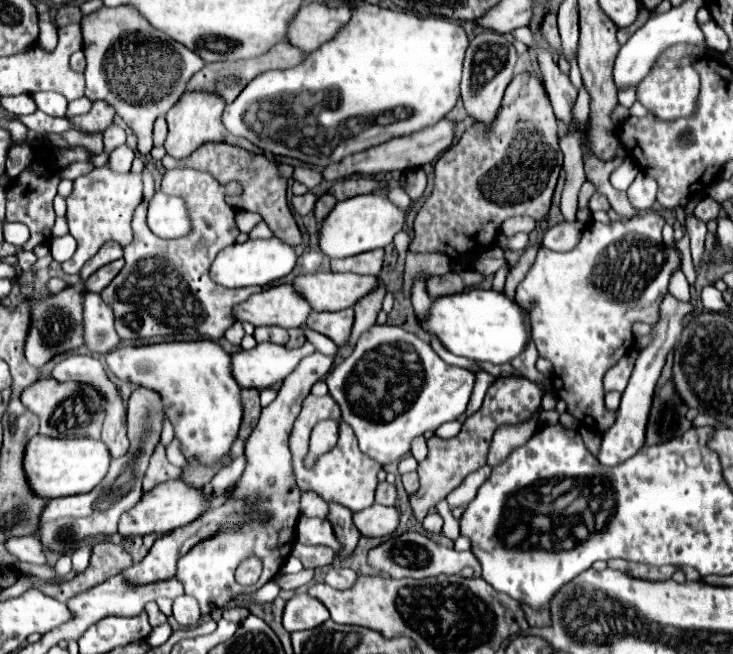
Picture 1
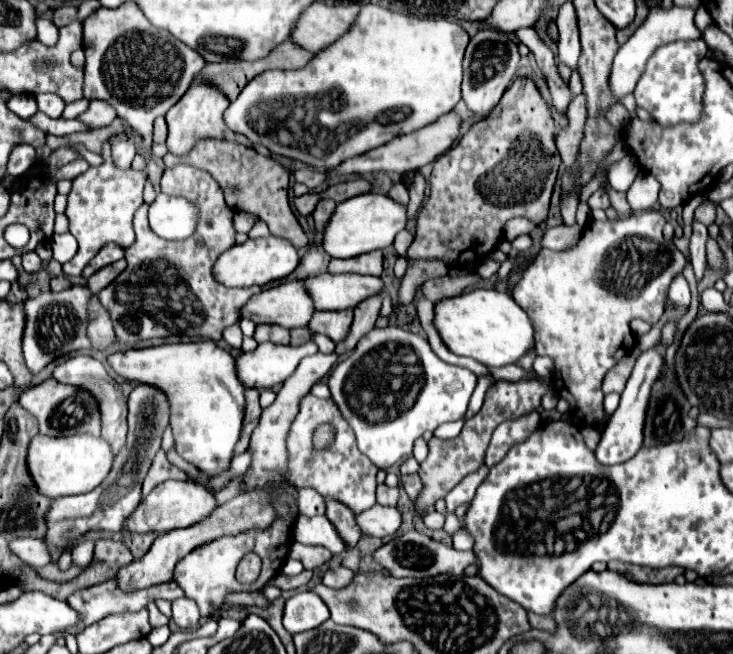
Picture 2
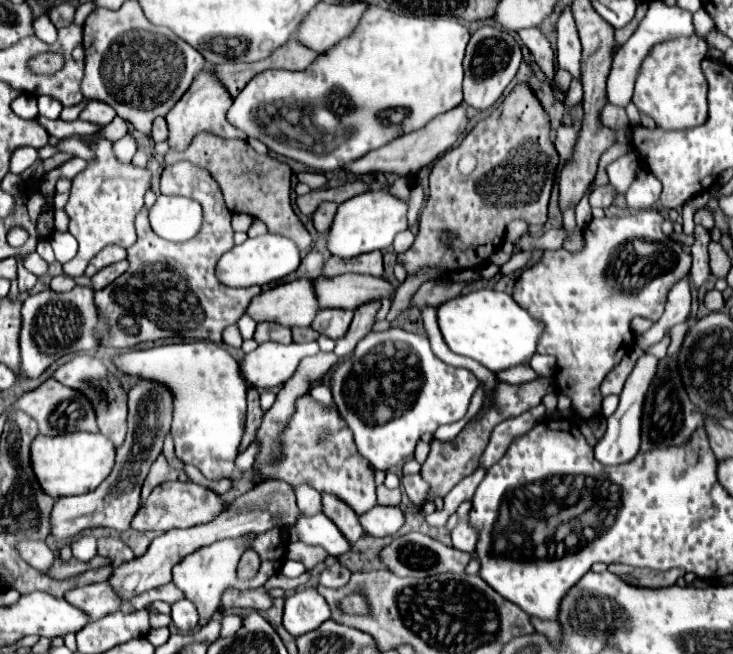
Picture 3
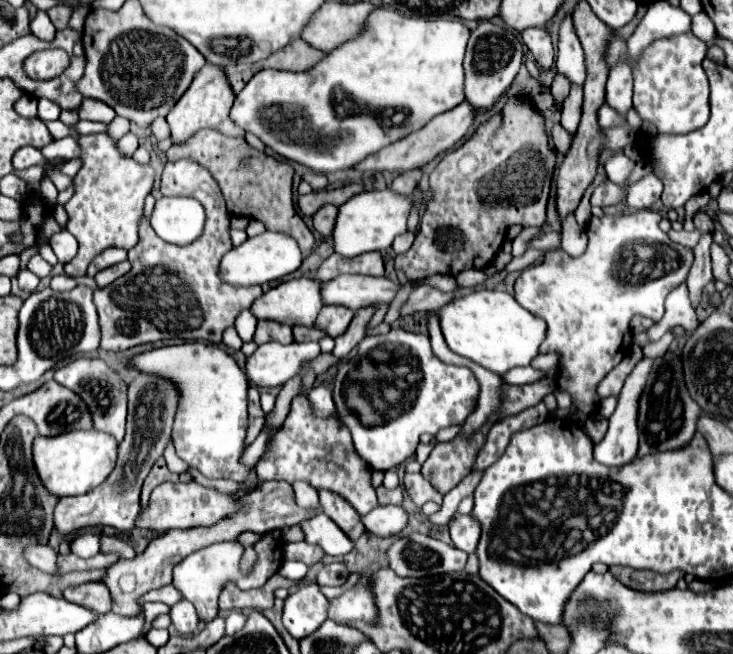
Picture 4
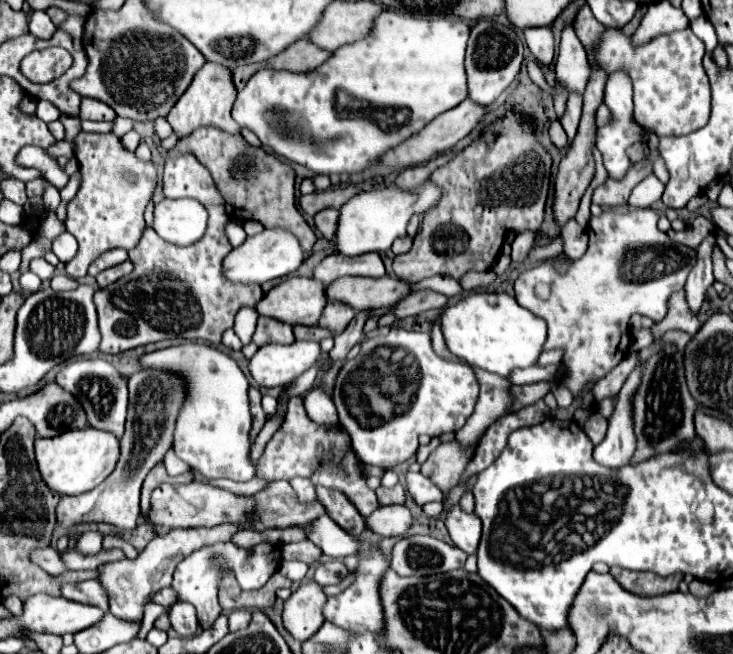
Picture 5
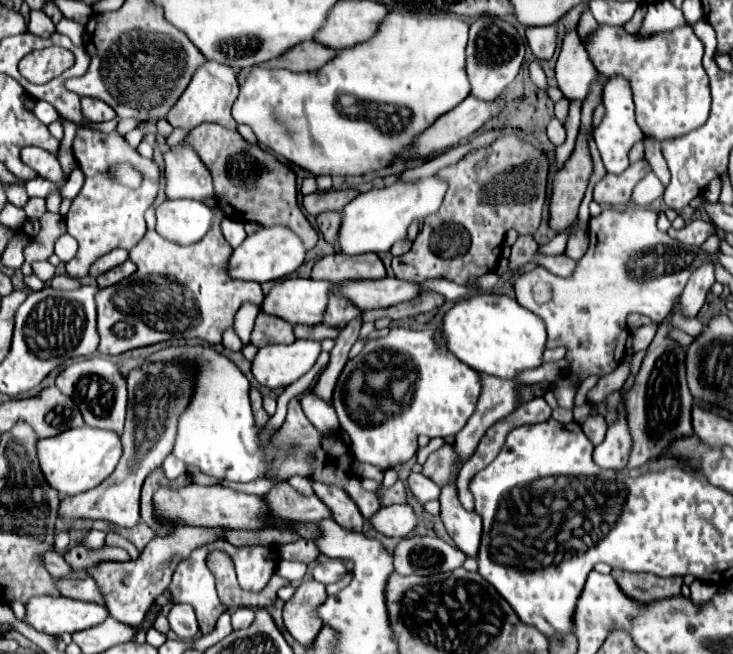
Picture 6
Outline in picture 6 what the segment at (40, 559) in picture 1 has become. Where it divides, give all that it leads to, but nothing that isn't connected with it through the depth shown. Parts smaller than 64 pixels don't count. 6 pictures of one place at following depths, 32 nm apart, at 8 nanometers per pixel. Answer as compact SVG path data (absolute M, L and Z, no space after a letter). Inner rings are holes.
M48 552L48 556L44 556L44 566L48 568L48 572L52 576L70 576L74 570L70 568L70 564L64 560L62 554L58 552Z

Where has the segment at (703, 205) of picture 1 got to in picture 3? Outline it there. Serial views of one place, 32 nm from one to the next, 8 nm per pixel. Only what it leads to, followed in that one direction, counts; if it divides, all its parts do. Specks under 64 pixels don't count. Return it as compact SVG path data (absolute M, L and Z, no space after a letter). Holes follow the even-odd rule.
M698 210L698 212L694 214L694 224L702 226L702 228L706 228L706 230L712 230L712 228L714 228L714 218L712 218L712 214L710 214L708 210Z

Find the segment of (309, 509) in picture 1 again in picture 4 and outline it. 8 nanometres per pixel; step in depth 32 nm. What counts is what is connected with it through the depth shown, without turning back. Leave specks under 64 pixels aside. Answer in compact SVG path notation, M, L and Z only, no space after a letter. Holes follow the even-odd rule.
M296 480L296 482L292 482L292 488L296 492L296 502L302 508L316 508L318 506L318 492L316 492L316 488L312 488L312 484L308 484L304 480Z

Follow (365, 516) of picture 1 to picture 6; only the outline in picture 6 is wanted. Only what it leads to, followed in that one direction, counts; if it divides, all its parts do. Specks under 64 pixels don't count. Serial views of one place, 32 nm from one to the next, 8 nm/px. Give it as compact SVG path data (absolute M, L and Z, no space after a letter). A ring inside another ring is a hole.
M392 504L380 508L370 522L384 536L406 538L416 528L416 514L414 508L408 504Z

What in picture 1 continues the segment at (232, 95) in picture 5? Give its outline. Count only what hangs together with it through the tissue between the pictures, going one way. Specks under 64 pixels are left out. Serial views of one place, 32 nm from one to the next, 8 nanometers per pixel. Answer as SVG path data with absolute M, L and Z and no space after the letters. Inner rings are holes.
M192 90L188 94L184 94L180 98L180 102L176 102L176 106L172 106L166 114L166 122L168 122L168 138L164 142L164 148L170 156L174 158L186 158L190 152L194 152L200 144L204 142L228 142L228 144L236 144L236 146L244 146L248 150L258 152L252 144L248 144L244 138L236 138L232 136L224 124L222 124L222 112L226 108L226 102L220 94L216 92L206 92L206 90Z

